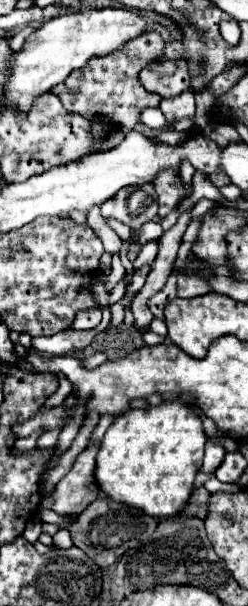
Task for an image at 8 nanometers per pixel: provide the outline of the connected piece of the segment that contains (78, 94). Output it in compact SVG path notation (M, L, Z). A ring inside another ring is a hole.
M148 30L148 34L142 34L142 38L132 38L130 42L122 48L116 50L108 56L98 56L96 58L96 66L88 64L82 70L76 70L70 74L70 78L66 78L66 82L54 86L54 94L62 100L64 108L70 114L80 114L88 120L102 116L106 120L110 120L112 124L124 126L128 130L132 130L138 122L140 122L140 114L144 108L158 108L162 96L148 92L142 84L140 84L140 70L154 62L154 58L158 58L164 52L164 40L158 32ZM96 74L96 82L90 82Z

